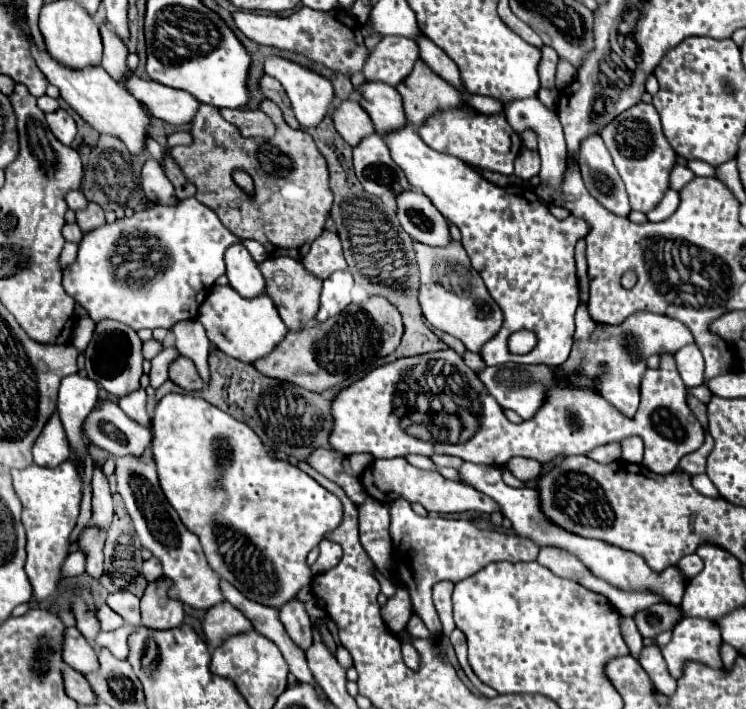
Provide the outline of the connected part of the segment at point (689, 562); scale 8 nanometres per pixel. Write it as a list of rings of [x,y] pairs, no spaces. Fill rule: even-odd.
[[[692,554],[692,556],[686,556],[680,564],[676,564],[678,568],[682,568],[682,572],[688,576],[688,580],[690,578],[694,578],[702,568],[704,568],[704,562],[702,562],[702,558],[698,556],[698,554]]]

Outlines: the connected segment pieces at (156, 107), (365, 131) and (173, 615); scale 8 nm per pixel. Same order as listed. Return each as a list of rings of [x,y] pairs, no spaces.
[[[138,76],[128,78],[126,86],[130,94],[138,102],[142,102],[152,116],[164,122],[170,122],[174,126],[190,124],[192,118],[196,116],[196,110],[200,108],[196,98],[192,98],[188,92],[162,86],[156,82],[146,82],[146,80],[140,80]]]
[[[342,102],[342,106],[334,112],[334,126],[350,146],[358,146],[362,138],[376,132],[372,118],[356,102]]]
[[[164,576],[148,584],[140,602],[140,610],[142,626],[146,628],[176,628],[184,620],[184,604],[168,598],[168,578]]]

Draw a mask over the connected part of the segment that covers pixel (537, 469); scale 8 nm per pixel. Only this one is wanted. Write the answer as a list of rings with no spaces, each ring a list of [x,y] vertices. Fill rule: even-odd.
[[[512,458],[508,464],[510,472],[522,480],[522,482],[536,482],[542,476],[542,464],[538,460],[530,460],[530,458]]]

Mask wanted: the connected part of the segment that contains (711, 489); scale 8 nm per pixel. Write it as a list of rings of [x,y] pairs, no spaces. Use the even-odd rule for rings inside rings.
[[[696,474],[696,478],[692,480],[692,486],[694,486],[700,494],[704,494],[704,496],[710,496],[710,498],[718,498],[718,496],[720,496],[718,490],[716,490],[716,486],[712,484],[712,480],[710,480],[706,474]]]

